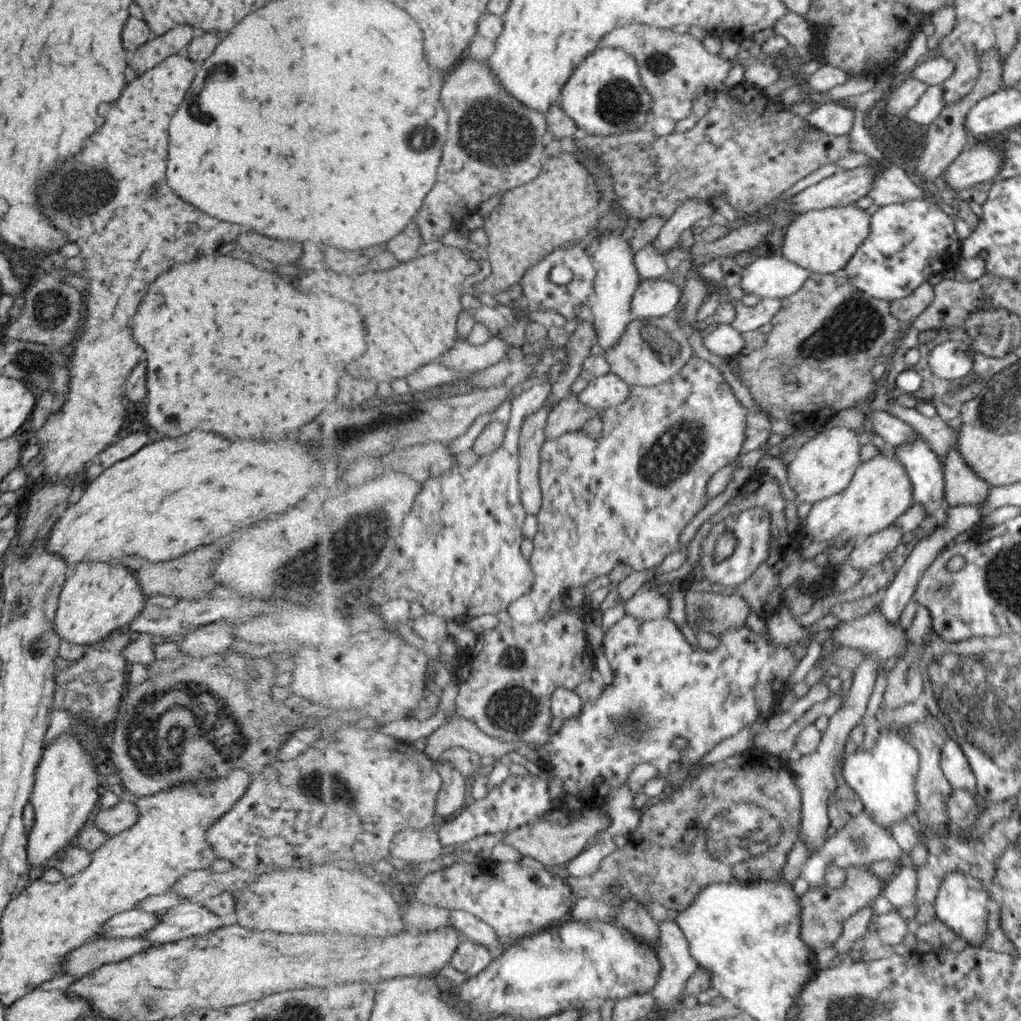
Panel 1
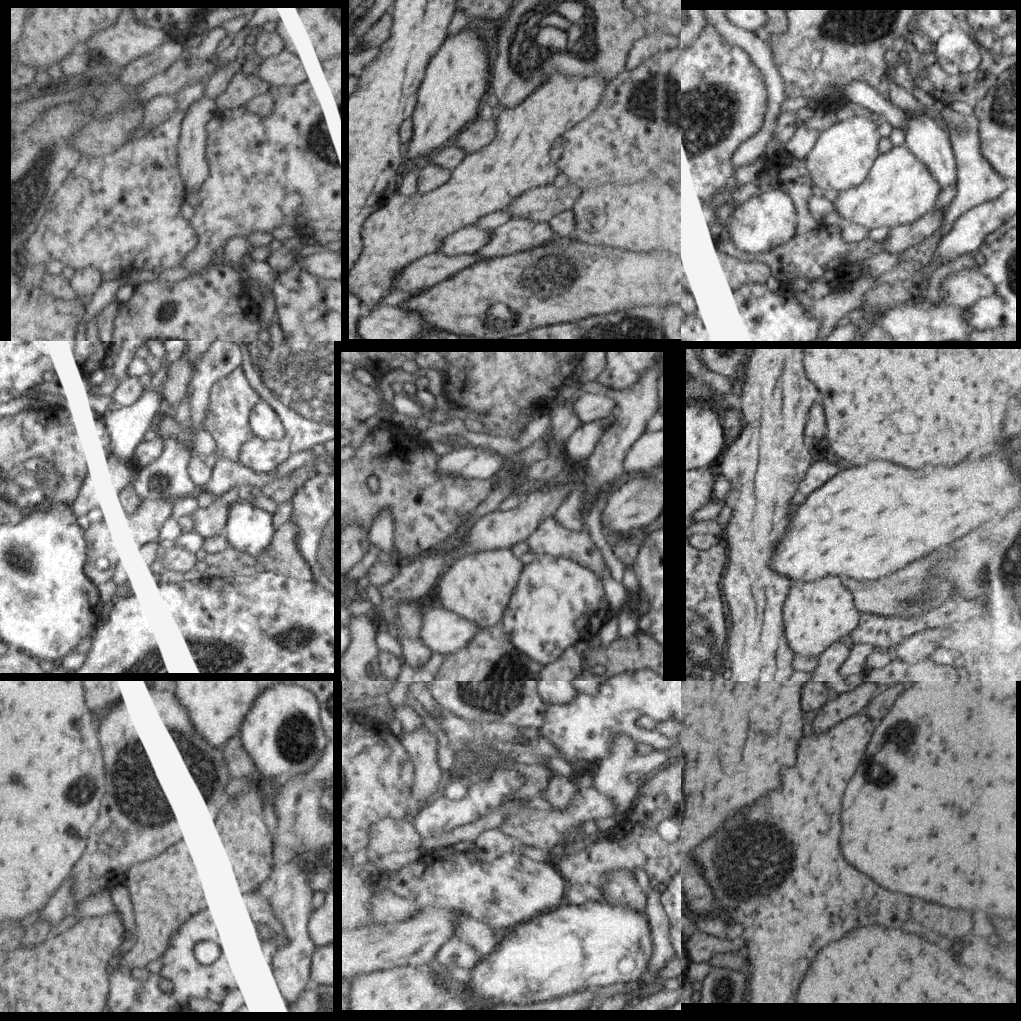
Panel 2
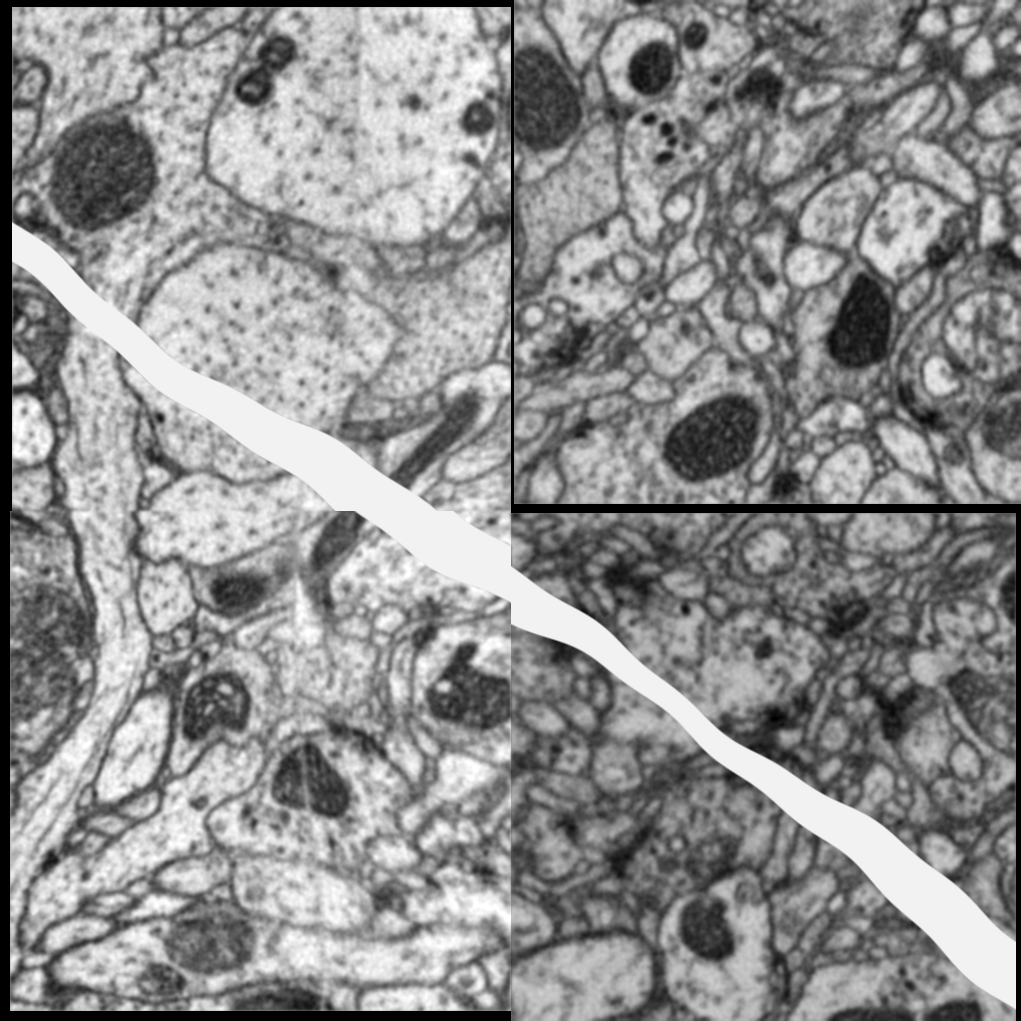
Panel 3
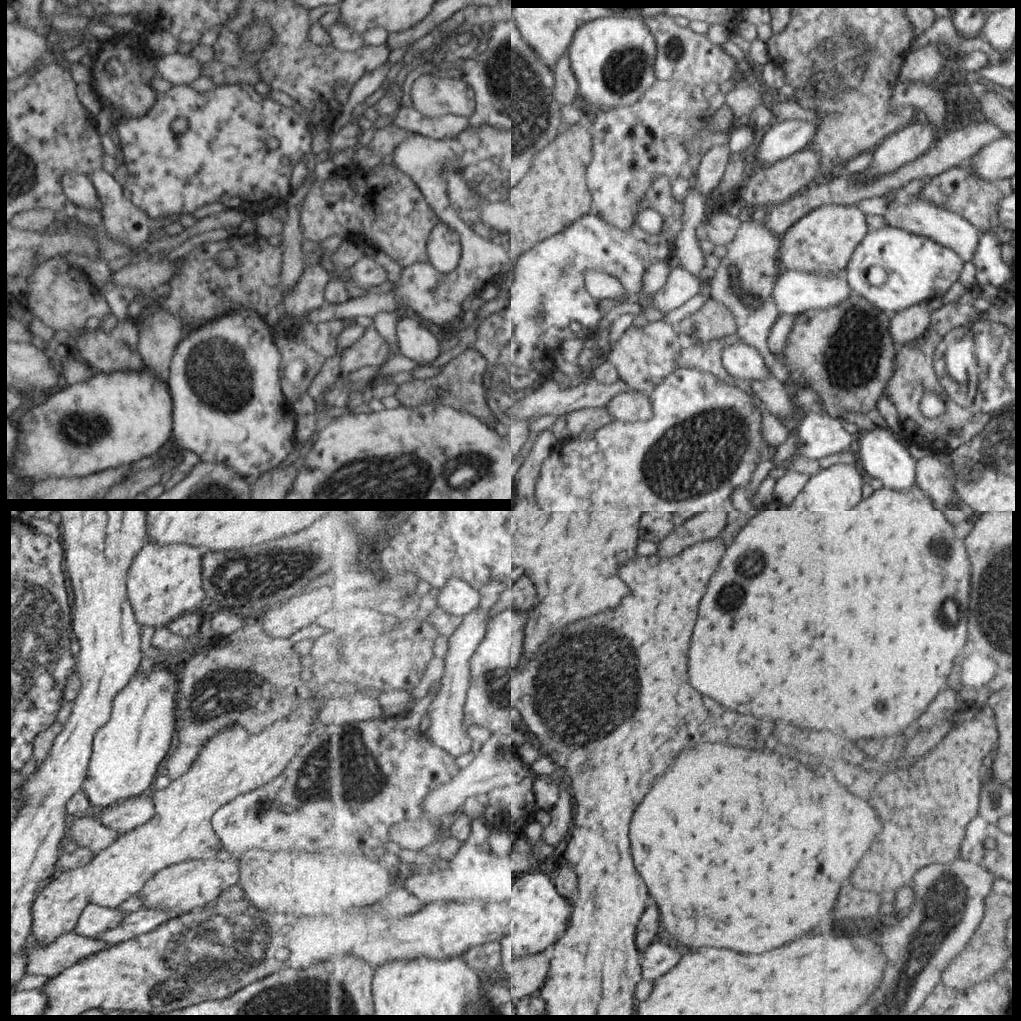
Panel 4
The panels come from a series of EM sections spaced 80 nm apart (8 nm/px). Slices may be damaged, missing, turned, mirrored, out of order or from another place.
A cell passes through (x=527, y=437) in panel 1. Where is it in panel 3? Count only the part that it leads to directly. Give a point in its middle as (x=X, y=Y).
(x=548, y=484)

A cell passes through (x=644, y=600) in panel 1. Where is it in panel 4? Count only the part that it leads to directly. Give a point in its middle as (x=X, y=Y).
(x=183, y=69)

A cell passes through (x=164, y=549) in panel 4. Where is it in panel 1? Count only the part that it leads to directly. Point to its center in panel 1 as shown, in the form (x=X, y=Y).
(x=96, y=600)

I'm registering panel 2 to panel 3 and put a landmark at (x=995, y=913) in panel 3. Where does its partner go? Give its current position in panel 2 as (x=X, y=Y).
(x=303, y=577)

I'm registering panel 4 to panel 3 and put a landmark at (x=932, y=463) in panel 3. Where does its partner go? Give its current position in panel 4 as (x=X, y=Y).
(x=918, y=486)

